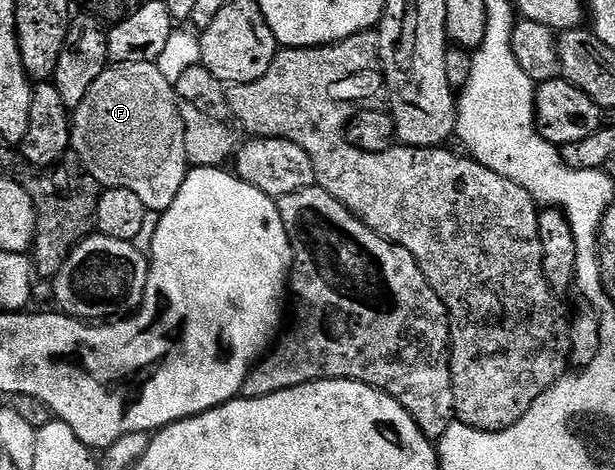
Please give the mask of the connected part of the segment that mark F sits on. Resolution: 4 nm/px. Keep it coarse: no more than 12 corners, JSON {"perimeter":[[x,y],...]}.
{"perimeter":[[119,62],[73,107],[102,188],[164,212],[188,173],[176,86]]}

